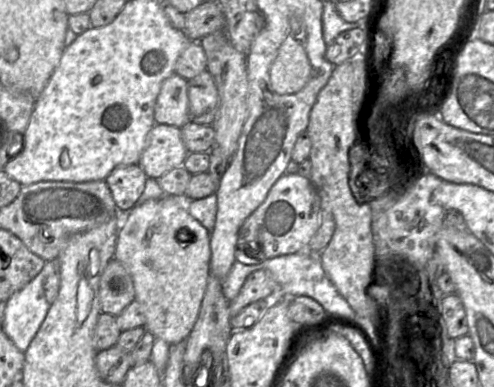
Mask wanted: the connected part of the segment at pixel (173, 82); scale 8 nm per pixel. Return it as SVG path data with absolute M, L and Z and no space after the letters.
M172 74L162 85L154 107L155 124L178 128L190 122L188 80Z

